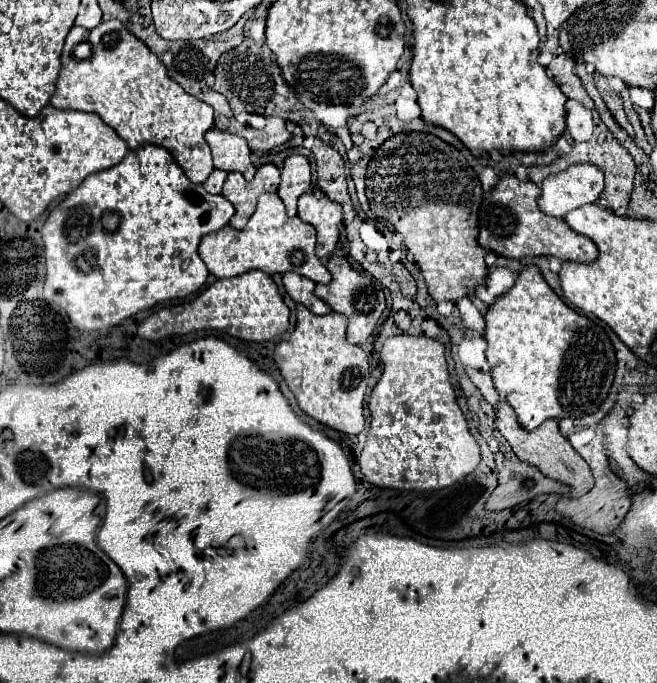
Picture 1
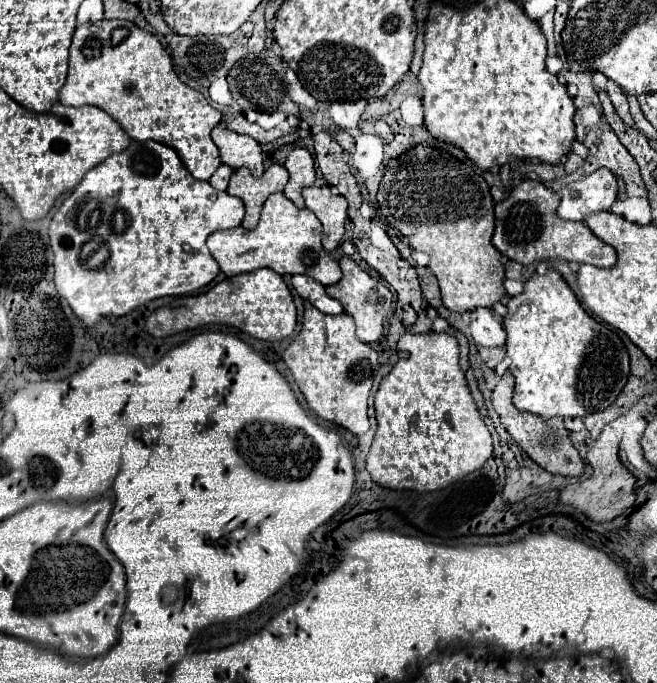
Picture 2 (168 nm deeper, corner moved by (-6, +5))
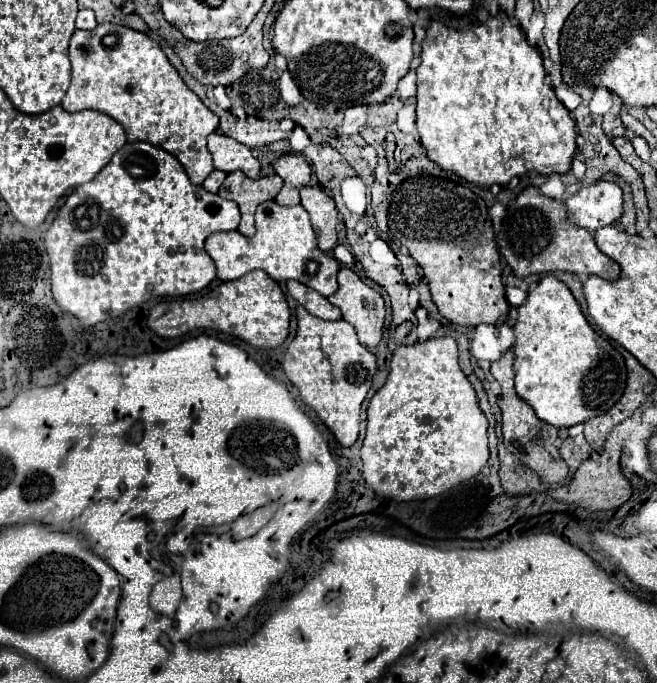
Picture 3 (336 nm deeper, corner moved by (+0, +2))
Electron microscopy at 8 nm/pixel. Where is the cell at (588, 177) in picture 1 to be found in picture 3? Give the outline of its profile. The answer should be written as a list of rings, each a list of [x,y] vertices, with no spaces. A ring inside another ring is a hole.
[[[598,180],[566,200],[568,220],[594,232],[612,224],[622,214],[622,190],[618,184]]]

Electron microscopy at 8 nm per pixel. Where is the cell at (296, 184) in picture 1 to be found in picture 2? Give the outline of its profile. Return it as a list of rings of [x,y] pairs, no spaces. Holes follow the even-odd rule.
[[[296,147],[296,149],[286,157],[284,167],[286,167],[288,173],[290,173],[290,181],[288,181],[286,189],[284,189],[284,195],[286,195],[294,205],[298,205],[298,207],[302,209],[302,207],[304,207],[302,189],[314,185],[314,179],[316,179],[314,159],[312,159],[312,155],[310,155],[308,149]]]

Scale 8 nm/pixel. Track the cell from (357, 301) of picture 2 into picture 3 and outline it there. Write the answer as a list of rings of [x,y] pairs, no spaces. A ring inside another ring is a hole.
[[[344,266],[338,272],[338,290],[328,296],[328,302],[342,310],[342,318],[356,328],[360,344],[374,348],[382,338],[384,298],[380,292],[360,280],[360,276]]]

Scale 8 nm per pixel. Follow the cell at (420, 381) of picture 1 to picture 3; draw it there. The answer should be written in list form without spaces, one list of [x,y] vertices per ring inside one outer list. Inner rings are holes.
[[[430,338],[396,348],[384,386],[368,404],[368,426],[362,444],[362,476],[378,494],[394,500],[426,500],[476,476],[488,462],[488,422],[478,408],[478,398],[458,366],[454,338]]]

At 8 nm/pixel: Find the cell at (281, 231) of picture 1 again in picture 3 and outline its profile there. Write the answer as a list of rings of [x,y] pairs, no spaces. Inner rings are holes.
[[[274,200],[262,202],[256,210],[256,234],[252,238],[234,232],[216,232],[206,238],[206,252],[212,256],[220,280],[236,280],[252,270],[268,272],[276,282],[298,280],[304,286],[330,296],[338,290],[336,274],[340,264],[336,258],[320,252],[308,212],[302,206],[278,206]]]

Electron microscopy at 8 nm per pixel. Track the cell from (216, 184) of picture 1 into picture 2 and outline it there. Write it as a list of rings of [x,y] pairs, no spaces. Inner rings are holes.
[[[220,165],[220,167],[214,171],[214,175],[210,177],[210,185],[212,185],[214,189],[218,189],[218,191],[226,191],[228,181],[230,181],[230,175],[232,175],[232,169],[230,169],[228,165]]]

